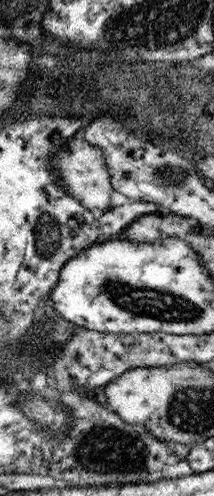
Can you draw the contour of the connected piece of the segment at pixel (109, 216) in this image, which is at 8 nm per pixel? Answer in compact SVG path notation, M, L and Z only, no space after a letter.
M135 201L123 205L113 206L97 217L97 226L103 235L107 237L119 233L120 229L126 228L132 219L145 213L154 213L164 210L157 203Z

